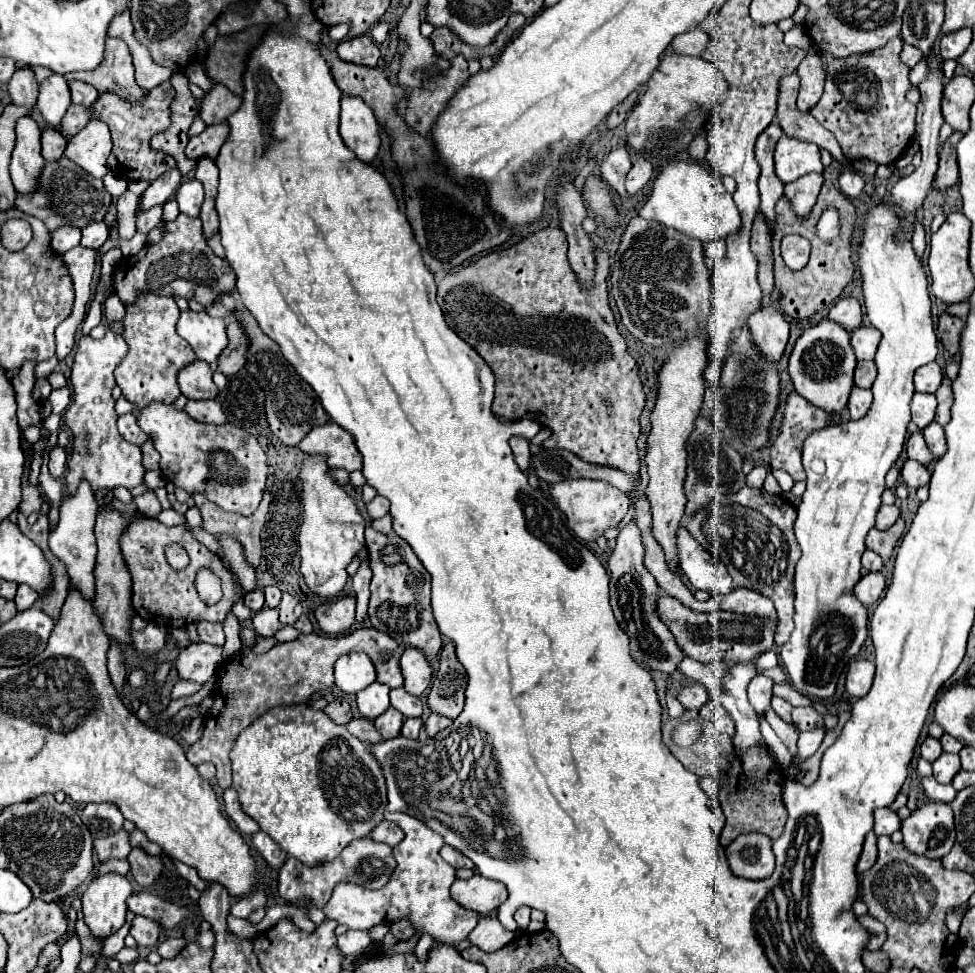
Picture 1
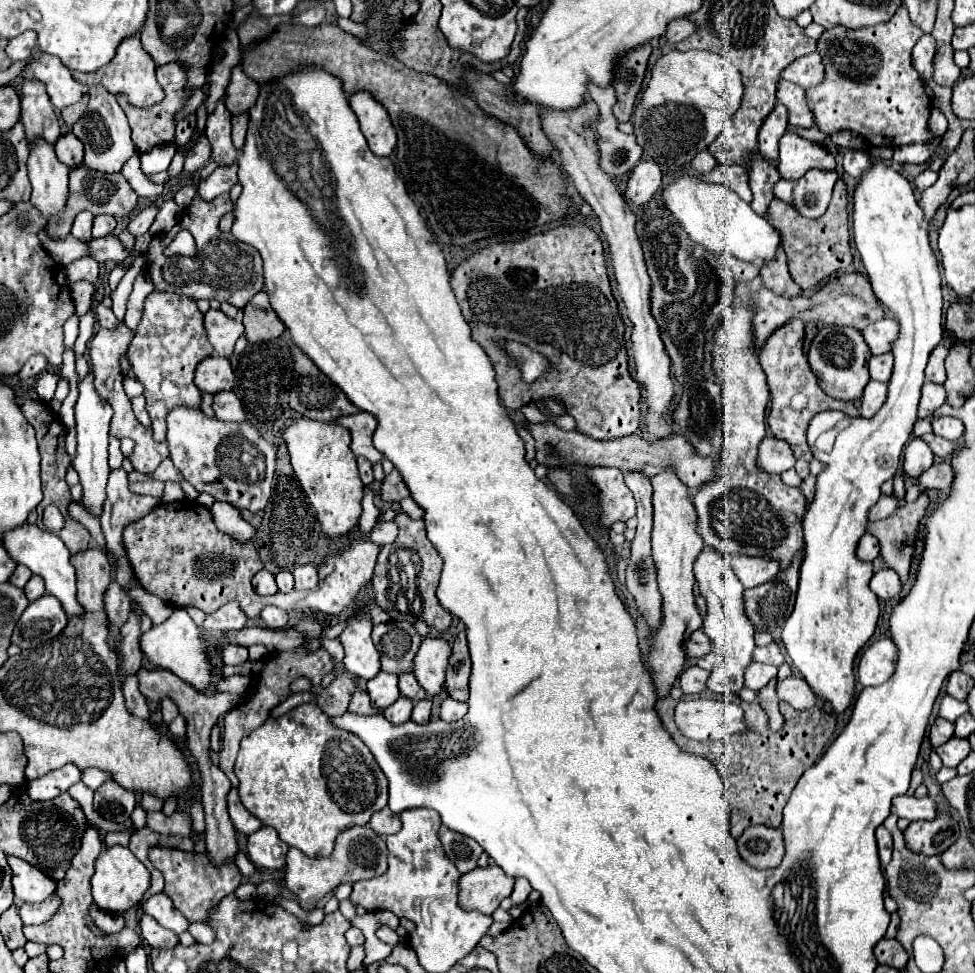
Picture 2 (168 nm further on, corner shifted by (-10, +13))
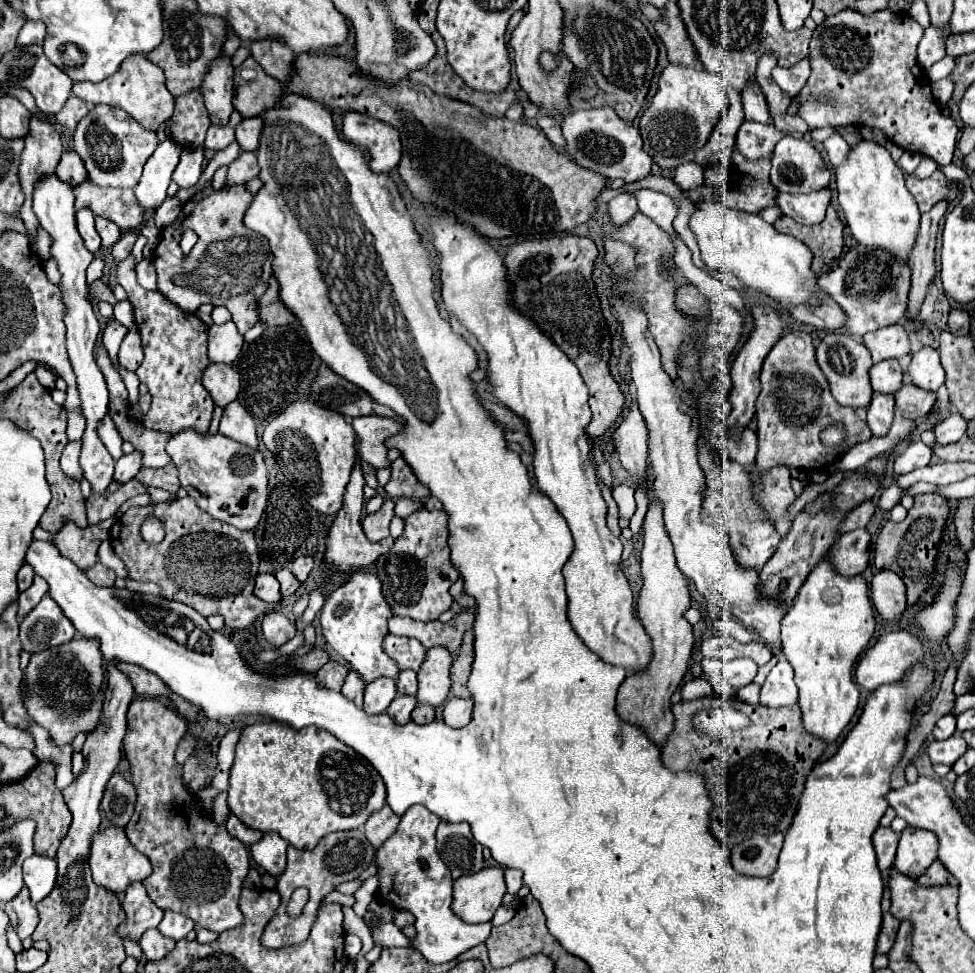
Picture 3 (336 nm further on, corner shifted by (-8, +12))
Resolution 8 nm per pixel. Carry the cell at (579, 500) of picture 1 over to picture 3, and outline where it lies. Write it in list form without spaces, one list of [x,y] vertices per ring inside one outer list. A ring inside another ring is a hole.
[[[615,485],[613,487],[613,499],[619,507],[619,515],[625,519],[631,519],[635,513],[635,497],[633,489],[629,485]]]

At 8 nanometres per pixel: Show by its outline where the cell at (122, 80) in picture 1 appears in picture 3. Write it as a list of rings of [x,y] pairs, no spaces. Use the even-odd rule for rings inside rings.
[[[131,55],[121,63],[121,69],[113,73],[111,77],[99,81],[99,83],[89,83],[89,81],[77,81],[73,85],[73,93],[87,101],[87,105],[97,105],[105,103],[111,107],[119,107],[127,111],[135,121],[139,121],[145,129],[157,129],[163,125],[175,109],[175,97],[167,91],[165,87],[165,75],[163,69],[153,65],[147,57],[143,55]]]

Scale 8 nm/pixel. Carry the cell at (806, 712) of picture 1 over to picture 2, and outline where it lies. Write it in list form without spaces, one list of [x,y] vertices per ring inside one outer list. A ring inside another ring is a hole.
[[[793,672],[791,676],[779,680],[775,690],[777,690],[779,702],[787,702],[787,704],[791,704],[797,710],[811,708],[817,702],[813,692],[811,692],[811,688],[805,686],[805,680],[797,672]]]

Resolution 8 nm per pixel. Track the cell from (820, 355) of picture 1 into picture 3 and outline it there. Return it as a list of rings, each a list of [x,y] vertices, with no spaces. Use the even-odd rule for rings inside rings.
[[[829,333],[817,345],[817,363],[821,365],[821,371],[825,373],[837,403],[853,409],[869,405],[873,395],[873,389],[869,383],[869,367],[873,365],[873,361],[867,347],[861,341],[855,341],[851,335],[845,335],[845,333]]]

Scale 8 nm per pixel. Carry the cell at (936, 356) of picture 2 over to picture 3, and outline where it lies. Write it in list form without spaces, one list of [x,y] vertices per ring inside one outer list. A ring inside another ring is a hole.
[[[921,347],[917,353],[913,353],[909,377],[921,389],[937,391],[945,383],[945,371],[941,367],[939,351],[933,347]]]

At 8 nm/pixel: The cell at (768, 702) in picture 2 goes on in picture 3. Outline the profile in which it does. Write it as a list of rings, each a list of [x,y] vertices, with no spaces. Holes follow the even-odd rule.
[[[751,683],[745,687],[742,687],[741,689],[739,689],[737,696],[741,700],[743,700],[751,705],[758,705],[760,691],[761,691],[761,686]]]

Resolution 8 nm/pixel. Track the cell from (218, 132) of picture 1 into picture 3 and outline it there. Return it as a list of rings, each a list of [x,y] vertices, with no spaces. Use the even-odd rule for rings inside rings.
[[[259,115],[247,117],[237,125],[235,141],[241,145],[243,151],[255,151],[257,141],[259,141],[259,133],[261,133],[261,117]]]

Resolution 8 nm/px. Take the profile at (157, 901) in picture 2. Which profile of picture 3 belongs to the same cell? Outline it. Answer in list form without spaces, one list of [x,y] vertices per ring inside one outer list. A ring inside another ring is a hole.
[[[165,909],[163,921],[159,923],[157,929],[159,929],[165,937],[171,937],[171,939],[179,941],[179,939],[183,939],[193,927],[195,927],[195,923],[193,923],[189,917],[181,915],[181,913],[177,913],[177,911]]]

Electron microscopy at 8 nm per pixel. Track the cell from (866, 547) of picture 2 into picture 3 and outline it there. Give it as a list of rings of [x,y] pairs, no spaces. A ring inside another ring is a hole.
[[[865,529],[843,533],[829,551],[835,569],[847,577],[863,573],[869,565],[869,543],[871,535]]]

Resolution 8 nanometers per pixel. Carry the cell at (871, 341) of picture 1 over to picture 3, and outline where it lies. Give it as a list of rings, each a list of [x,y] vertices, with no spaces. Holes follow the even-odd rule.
[[[901,323],[865,333],[863,343],[873,357],[873,363],[879,363],[883,359],[893,359],[893,357],[899,359],[909,353],[909,337]]]

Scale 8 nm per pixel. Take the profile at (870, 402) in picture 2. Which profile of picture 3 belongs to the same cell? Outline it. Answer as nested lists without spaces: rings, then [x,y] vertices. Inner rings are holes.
[[[873,393],[871,403],[867,407],[867,425],[875,437],[887,435],[893,421],[893,409],[895,409],[893,395]]]

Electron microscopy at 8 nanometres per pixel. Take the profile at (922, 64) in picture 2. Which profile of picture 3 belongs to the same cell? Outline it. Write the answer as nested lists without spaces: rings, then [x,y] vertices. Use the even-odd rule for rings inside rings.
[[[949,25],[945,31],[941,29],[925,29],[923,39],[919,41],[919,49],[917,49],[917,61],[921,65],[923,71],[927,71],[933,63],[937,63],[939,59],[945,57],[945,37],[949,33]]]

